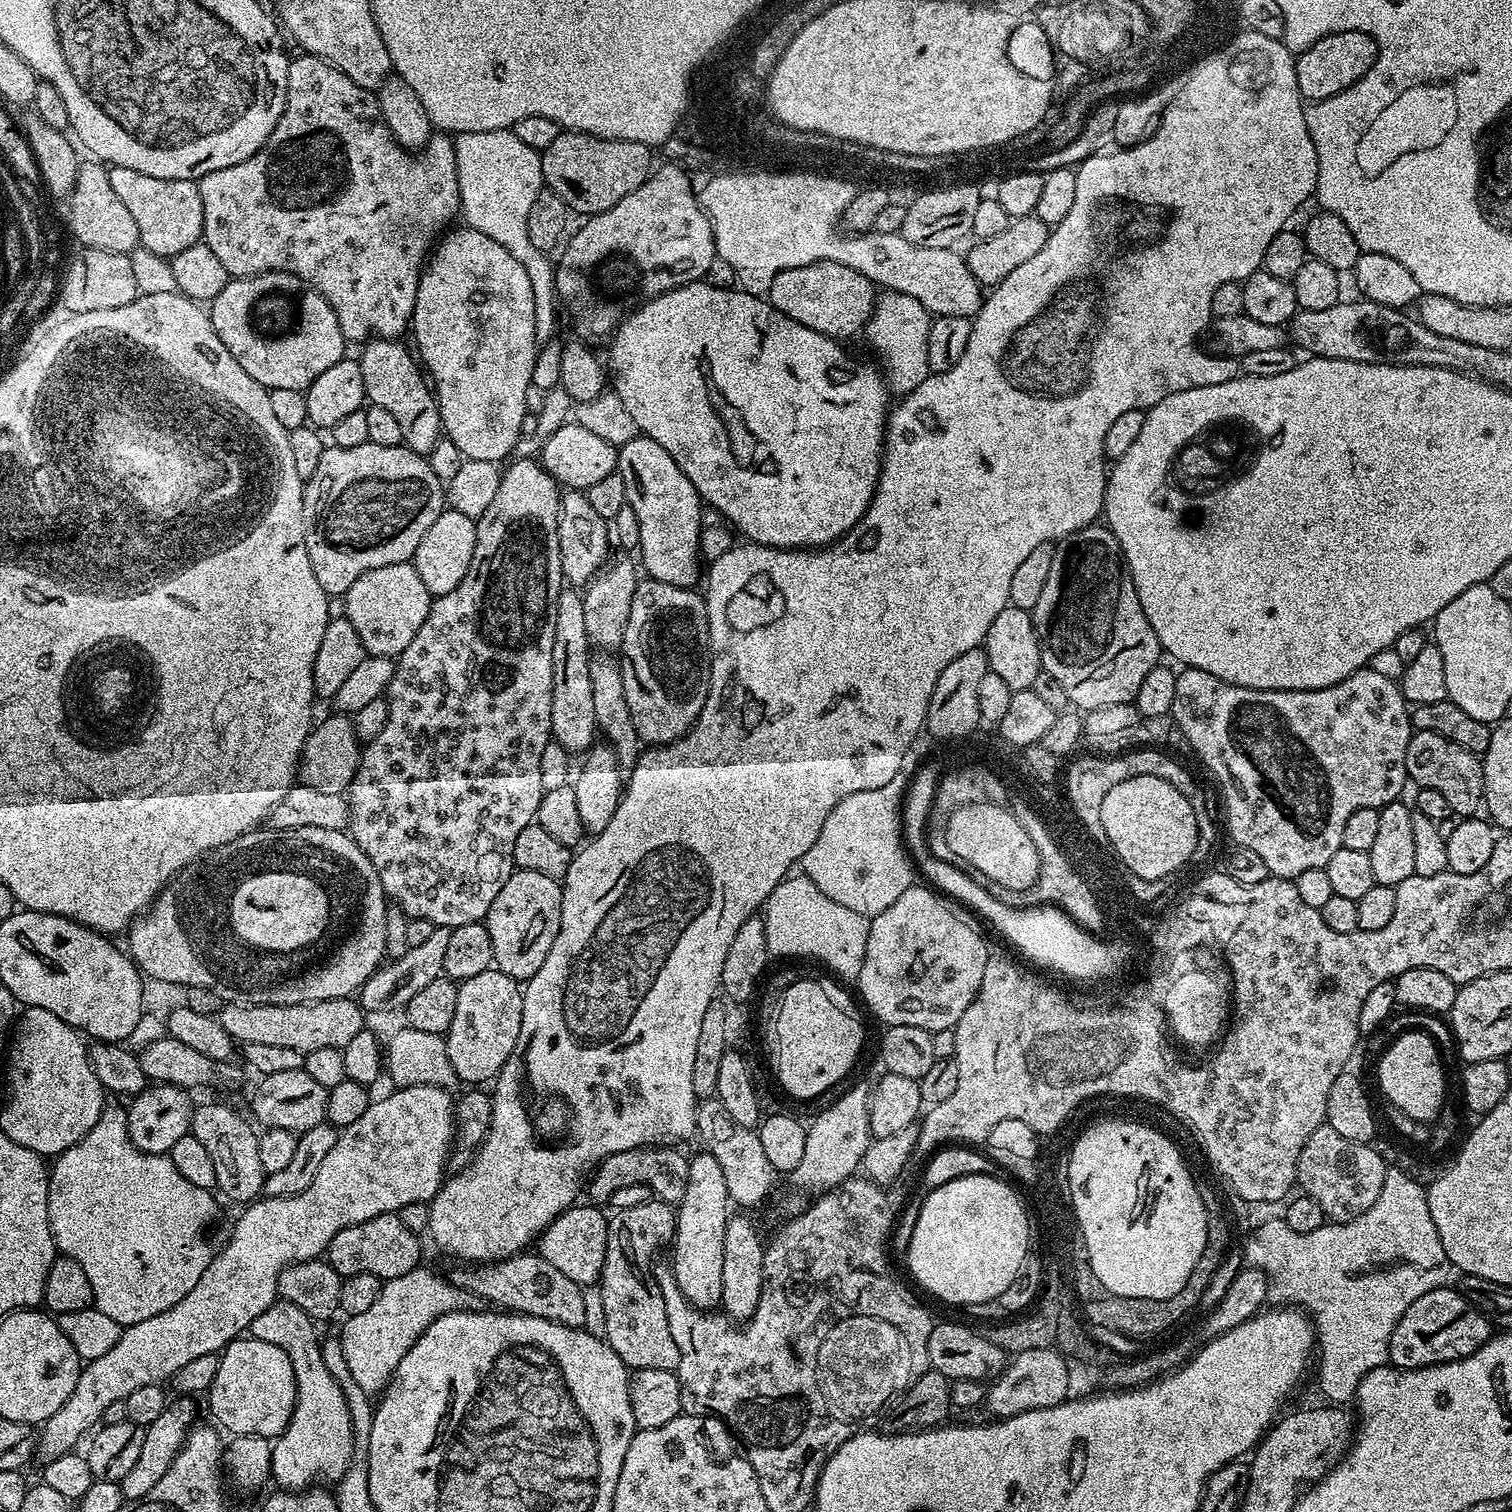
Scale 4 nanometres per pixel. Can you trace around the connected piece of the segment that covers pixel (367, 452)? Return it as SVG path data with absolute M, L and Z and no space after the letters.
M366 443L349 448L325 447L314 474L304 485L304 541L318 586L330 598L342 598L370 570L391 564L407 564L422 542L422 534L434 526L434 518L446 507L445 485L430 470L427 459L409 448Z

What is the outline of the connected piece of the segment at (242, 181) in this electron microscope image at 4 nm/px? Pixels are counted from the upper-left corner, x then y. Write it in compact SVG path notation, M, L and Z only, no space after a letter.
M300 54L297 57L297 60L296 57L289 59L286 102L282 110L282 118L278 118L278 126L274 126L270 138L266 138L263 146L249 160L238 162L238 166L226 166L226 170L214 170L200 177L198 183L202 194L202 214L204 215L202 242L210 246L210 250L214 250L214 255L222 261L222 266L226 266L229 277L257 276L263 272L295 274L303 284L322 294L322 298L326 298L326 302L330 304L338 318L338 326L342 326L345 341L367 342L403 337L403 332L407 333L412 323L418 282L426 257L433 245L437 243L441 233L449 227L447 224L452 219L457 219L460 211L456 145L453 137L448 134L433 134L423 148L416 151L405 149L393 138L384 121L378 118L376 98L369 89L350 82L350 78L342 74L342 70L338 70L333 64L328 64L324 60L319 60L317 56Z

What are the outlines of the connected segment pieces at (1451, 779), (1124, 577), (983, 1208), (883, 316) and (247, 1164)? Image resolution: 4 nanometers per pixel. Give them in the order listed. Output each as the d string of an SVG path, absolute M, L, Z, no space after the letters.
M1413 731L1410 746L1406 746L1408 779L1416 788L1438 790L1457 817L1472 818L1481 811L1484 802L1484 765L1481 757L1462 750L1458 742L1442 738L1442 734Z
M1103 523L1087 524L1056 544L1046 587L1031 614L1040 643L1040 667L1065 688L1069 705L1077 709L1114 706L1114 702L1133 703L1146 674L1161 663L1158 634L1154 634L1154 626L1142 614L1142 602L1138 602L1138 590L1134 590L1122 546L1112 529Z
M979 1174L960 1176L957 1180L951 1180L942 1186L931 1189L927 1195L928 1197L923 1197L920 1213L918 1214L918 1222L914 1226L914 1234L910 1238L910 1246L906 1253L908 1268L912 1271L913 1278L916 1279L930 1295L937 1296L938 1299L945 1300L948 1304L984 1304L987 1300L992 1300L992 1302L999 1301L1002 1290L1006 1290L1006 1286L1010 1286L1010 1282L1014 1282L1014 1274L1018 1274L1018 1270L1022 1266L1020 1260L1020 1244L1024 1246L1026 1226L1022 1223L1020 1214L1022 1207L1026 1205L1025 1201L1016 1197L1015 1190L1004 1181L1004 1178L982 1176Z
M885 291L877 299L876 309L865 324L862 336L868 339L869 346L876 351L875 359L882 365L883 375L893 393L913 392L930 374L926 350L933 319L932 313L924 309L922 302L918 302L918 298L910 298L910 294Z
M197 1103L192 1109L190 1125L190 1135L198 1138L198 1142L202 1142L202 1147L210 1153L219 1195L224 1195L226 1199L240 1204L239 1206L247 1205L263 1193L266 1175L258 1155L260 1138L257 1129L245 1120L226 1104Z

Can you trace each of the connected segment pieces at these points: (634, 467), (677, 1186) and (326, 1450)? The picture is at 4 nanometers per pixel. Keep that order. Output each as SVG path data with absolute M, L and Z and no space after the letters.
M637 434L618 449L616 467L626 482L628 505L638 518L639 563L649 577L670 586L695 589L702 580L700 554L700 508L702 501L694 482L682 474L678 462L658 446L649 436Z
M649 1146L610 1154L596 1167L587 1181L586 1196L587 1192L589 1196L587 1199L593 1205L600 1206L603 1205L603 1200L604 1203L611 1201L612 1195L622 1190L622 1186L645 1184L655 1199L664 1200L673 1206L679 1205L682 1194L686 1194L689 1157L676 1151L680 1150L672 1146Z
M277 1302L262 1310L250 1329L251 1339L286 1350L286 1358L294 1366L296 1405L292 1420L272 1444L271 1479L276 1480L275 1487L280 1490L296 1490L309 1482L339 1482L350 1466L353 1446L350 1410L334 1374L322 1362L322 1336L316 1333L316 1328L314 1321L302 1314L298 1306Z

